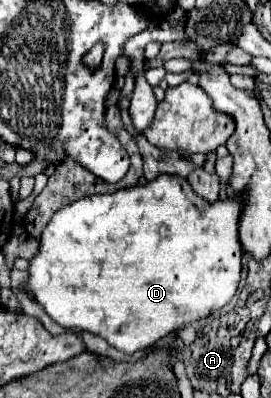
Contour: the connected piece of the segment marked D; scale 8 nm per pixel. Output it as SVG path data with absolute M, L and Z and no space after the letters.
M157 177L151 183L127 187L127 189L109 193L109 195L83 197L83 199L59 209L51 217L49 225L45 227L45 231L41 235L39 255L31 259L27 289L43 305L43 309L49 313L49 317L53 321L57 321L61 327L95 333L95 335L107 339L113 347L117 347L123 353L135 353L135 351L153 347L159 339L173 333L175 329L181 329L181 327L185 327L193 321L199 321L199 319L207 317L209 313L221 309L235 295L239 279L241 279L241 257L243 257L243 249L241 249L241 241L239 241L241 211L243 211L243 197L241 195L227 197L225 201L217 199L215 203L209 203L209 201L199 199L199 195L191 189L189 181L183 181L183 177Z

